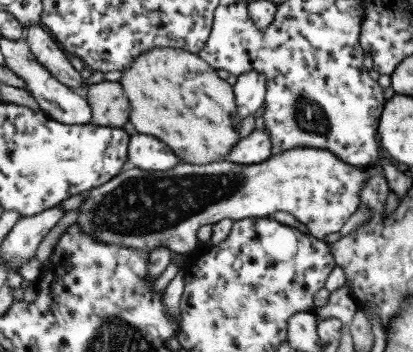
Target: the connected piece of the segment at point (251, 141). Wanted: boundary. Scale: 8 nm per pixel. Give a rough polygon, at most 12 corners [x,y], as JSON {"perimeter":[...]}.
{"perimeter":[[254,129],[240,139],[226,161],[252,165],[271,153],[269,131]]}

